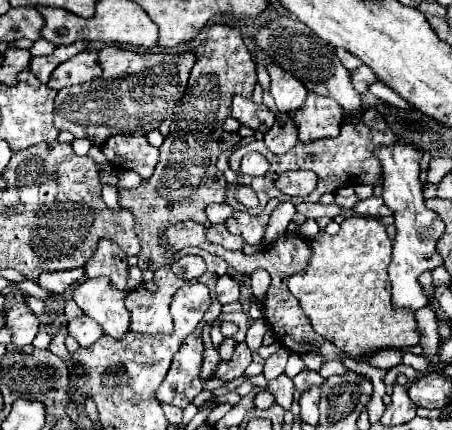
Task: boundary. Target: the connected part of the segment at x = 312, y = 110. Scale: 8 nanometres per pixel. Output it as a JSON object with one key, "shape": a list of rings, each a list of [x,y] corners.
{"shape":[[[309,92],[303,106],[293,114],[299,128],[299,140],[311,142],[317,138],[333,138],[339,134],[345,110],[327,96]]]}

